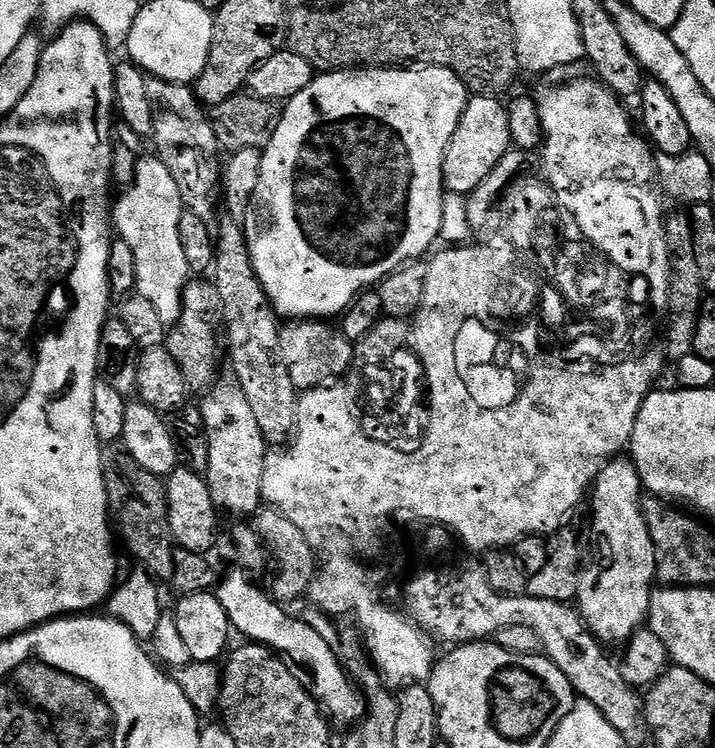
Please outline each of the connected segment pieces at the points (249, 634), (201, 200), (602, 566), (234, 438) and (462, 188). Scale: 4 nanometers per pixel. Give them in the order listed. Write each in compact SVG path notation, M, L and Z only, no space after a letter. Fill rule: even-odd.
M233 568L219 581L216 593L233 629L251 643L271 649L294 678L314 697L321 711L333 724L348 724L356 716L353 685L339 660L333 645L325 642L302 618L289 616L288 610L267 592L262 592L244 570Z
M147 77L144 89L150 103L153 149L174 177L185 211L197 215L209 229L213 229L218 222L218 216L215 216L218 200L213 195L215 192L217 195L220 188L222 164L218 162L220 147L211 119L195 91L187 84Z
M617 458L604 467L590 489L591 500L590 548L596 551L597 572L596 580L580 581L578 611L601 644L623 645L645 627L658 580L656 547L642 514L640 475L631 459Z
M235 378L217 379L208 389L198 407L206 426L206 442L210 446L210 462L206 479L210 494L221 513L233 512L236 518L252 518L262 507L262 470L270 445L242 394L242 386Z
M472 96L444 155L445 189L449 193L467 197L511 148L510 118L505 101L495 96Z

